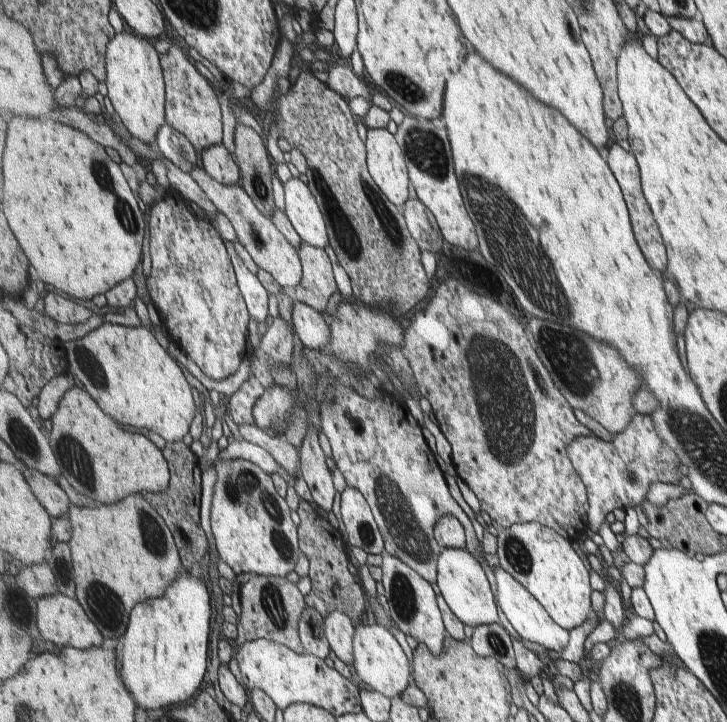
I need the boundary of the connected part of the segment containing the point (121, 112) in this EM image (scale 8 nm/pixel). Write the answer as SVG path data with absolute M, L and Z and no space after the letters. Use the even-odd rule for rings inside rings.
M115 32L105 48L108 98L120 122L141 142L156 147L157 134L167 124L165 116L165 77L160 54L153 41L131 32Z

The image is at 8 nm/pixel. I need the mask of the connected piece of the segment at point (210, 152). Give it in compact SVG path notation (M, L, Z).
M225 144L202 151L202 162L208 174L221 184L233 186L241 180L240 166Z

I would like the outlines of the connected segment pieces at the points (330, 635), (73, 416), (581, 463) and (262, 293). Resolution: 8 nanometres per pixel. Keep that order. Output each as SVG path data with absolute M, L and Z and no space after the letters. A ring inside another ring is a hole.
M339 610L328 613L325 616L325 636L329 646L343 663L353 665L353 638L356 630L353 620Z
M73 386L67 390L56 412L51 416L51 446L63 468L63 476L81 494L99 500L99 504L113 504L129 494L139 492L145 496L145 492L165 492L169 488L170 467L164 451L143 434L127 432L109 418L87 389Z
M639 413L625 432L617 433L612 441L597 435L580 436L568 446L569 456L577 474L588 487L589 530L601 530L607 514L617 508L641 506L649 500L649 486L653 482L677 484L683 474L679 470L681 460L654 425L653 417Z
M229 239L225 240L225 242L233 258L232 263L238 276L238 285L248 303L250 315L257 322L265 322L265 318L269 316L269 300L271 300L271 295L267 292L267 288L261 284L261 280L257 278L255 273L249 270L245 261L237 256L234 242Z

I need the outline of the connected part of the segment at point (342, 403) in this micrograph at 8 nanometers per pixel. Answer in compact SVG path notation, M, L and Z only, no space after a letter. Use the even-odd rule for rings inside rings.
M343 382L331 388L336 400L326 399L322 405L321 427L331 444L333 459L346 484L359 490L369 502L386 542L386 552L401 558L423 579L436 584L443 549L437 542L436 525L442 517L453 514L465 528L465 550L480 561L476 549L479 542L473 524L459 502L455 502L451 496L444 472L441 472L419 422L405 403L398 402L389 392L384 392L380 400L371 402Z

